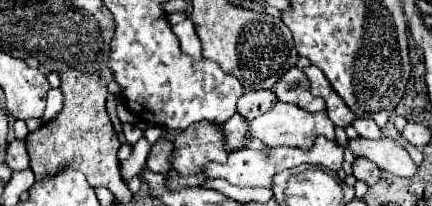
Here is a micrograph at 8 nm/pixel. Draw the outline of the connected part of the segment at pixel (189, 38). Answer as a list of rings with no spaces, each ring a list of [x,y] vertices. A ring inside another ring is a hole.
[[[186,18],[184,22],[172,26],[174,28],[174,34],[178,36],[180,40],[180,46],[182,46],[182,52],[190,54],[194,60],[200,60],[202,58],[202,48],[200,48],[200,40],[196,36],[196,30],[194,30],[194,24]]]

